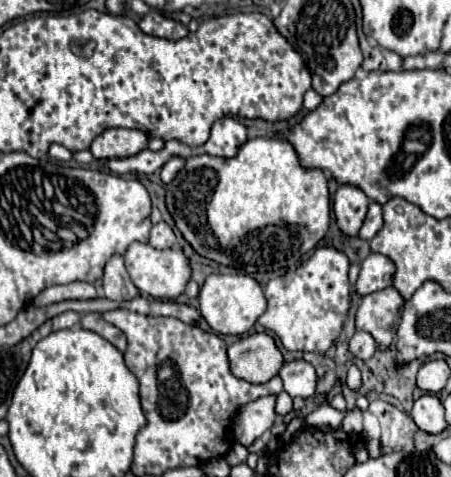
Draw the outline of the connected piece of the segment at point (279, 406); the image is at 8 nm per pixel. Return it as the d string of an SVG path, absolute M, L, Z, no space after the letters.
M281 392L279 396L277 396L277 404L275 404L275 412L279 414L279 416L285 416L287 412L291 412L293 410L293 402L291 402L291 396L287 394L287 392Z

